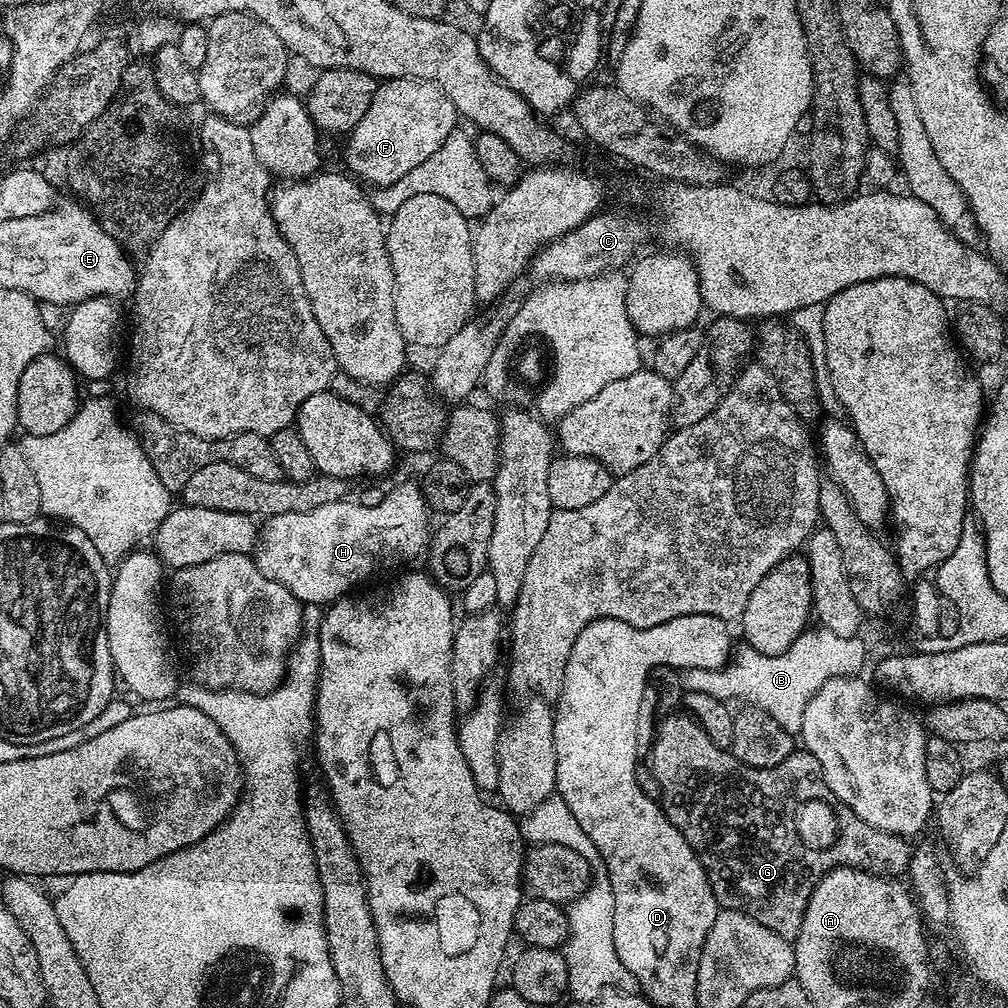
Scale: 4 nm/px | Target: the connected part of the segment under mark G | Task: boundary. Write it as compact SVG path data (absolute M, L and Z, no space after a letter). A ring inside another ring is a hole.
M687 714L678 715L665 715L665 720L657 726L656 737L652 740L650 767L661 787L659 803L666 818L700 857L706 870L706 878L721 909L738 910L754 918L754 922L766 926L766 930L774 930L774 934L778 934L784 940L795 942L800 933L808 899L818 879L816 876L804 876L804 852L808 852L810 848L816 850L828 844L832 846L830 854L834 858L846 858L856 862L866 860L866 864L884 864L888 866L888 870L907 873L908 864L912 860L913 845L905 837L883 832L869 824L862 826L860 836L860 830L854 830L854 822L848 824L852 811L831 790L826 790L825 787L820 792L814 792L812 786L812 790L806 792L804 774L818 767L818 758L814 758L814 754L806 750L794 750L778 766L751 768L738 762L738 758L733 756L729 749L714 746L714 742L710 742L706 730L702 730L697 720L693 720ZM844 834L850 834L850 838L846 840ZM816 838L820 838L822 842L812 842ZM856 838L862 838L862 848L848 848L854 846L854 842L860 846L860 840Z

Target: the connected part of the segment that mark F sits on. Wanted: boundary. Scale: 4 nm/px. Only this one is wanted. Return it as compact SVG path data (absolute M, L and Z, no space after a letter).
M425 80L383 81L370 102L370 110L362 114L362 122L347 133L348 145L344 148L347 171L365 185L390 186L438 151L449 134L457 131L456 120L454 102L437 84Z

